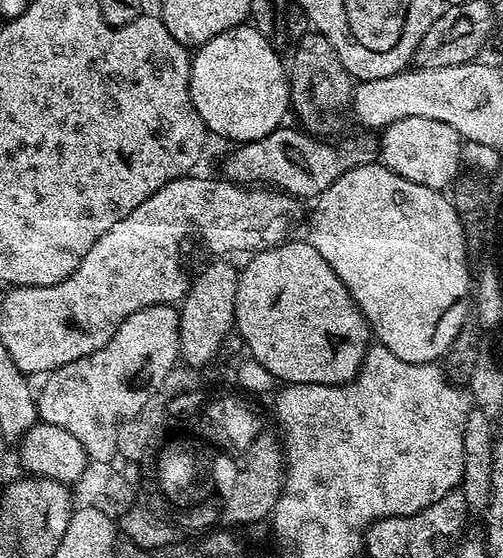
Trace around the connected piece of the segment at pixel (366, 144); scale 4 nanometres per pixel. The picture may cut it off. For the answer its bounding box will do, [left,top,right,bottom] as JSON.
[223,128,378,196]

